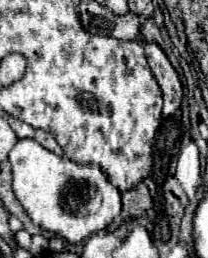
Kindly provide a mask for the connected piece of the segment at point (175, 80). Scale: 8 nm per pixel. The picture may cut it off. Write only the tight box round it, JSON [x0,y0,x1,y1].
[145,43,183,117]

